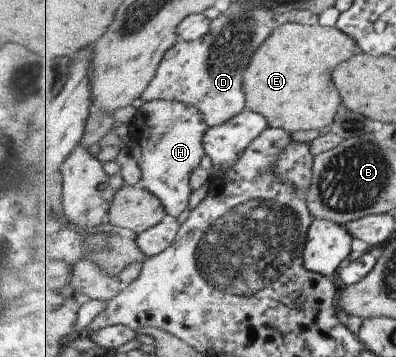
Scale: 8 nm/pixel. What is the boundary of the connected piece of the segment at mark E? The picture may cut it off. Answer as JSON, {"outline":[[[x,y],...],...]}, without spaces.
{"outline":[[[285,23],[277,27],[258,51],[254,52],[244,72],[246,108],[265,116],[271,127],[285,129],[291,134],[297,130],[323,130],[331,126],[341,106],[341,96],[332,77],[334,68],[337,64],[353,58],[355,50],[359,50],[356,40],[337,27],[324,27],[318,23]]]}

